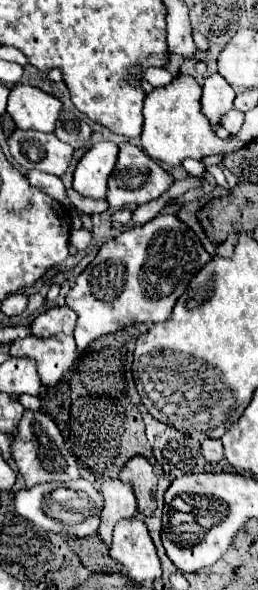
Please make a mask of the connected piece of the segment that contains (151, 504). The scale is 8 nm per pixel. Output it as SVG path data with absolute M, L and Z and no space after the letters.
M132 457L120 471L120 481L130 483L134 489L134 495L138 499L138 511L144 517L150 517L156 509L154 493L156 493L156 475L148 459L144 457Z

